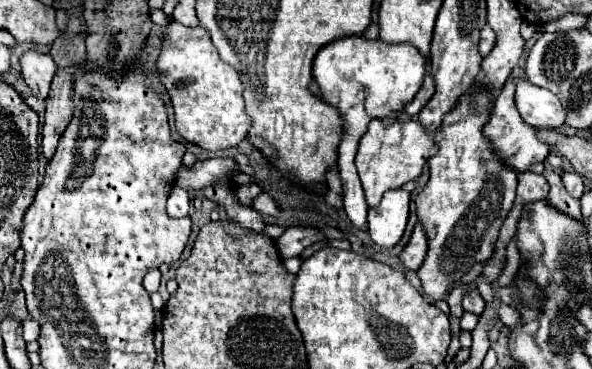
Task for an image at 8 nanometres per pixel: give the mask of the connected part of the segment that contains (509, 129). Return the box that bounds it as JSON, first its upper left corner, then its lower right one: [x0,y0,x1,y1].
[486,77,550,173]

